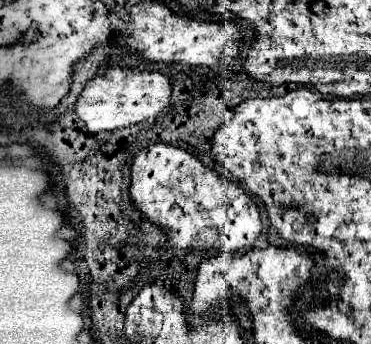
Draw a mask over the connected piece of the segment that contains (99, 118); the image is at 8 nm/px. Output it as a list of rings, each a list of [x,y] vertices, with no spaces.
[[[112,67],[102,77],[94,77],[86,83],[82,95],[78,97],[76,113],[86,123],[90,133],[112,131],[156,119],[170,105],[170,97],[172,87],[166,75],[158,71],[132,71]]]

